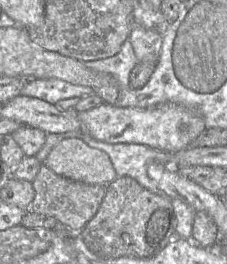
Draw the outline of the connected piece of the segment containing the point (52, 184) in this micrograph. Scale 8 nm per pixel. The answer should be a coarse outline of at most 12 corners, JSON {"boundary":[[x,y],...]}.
{"boundary":[[42,164],[29,210],[80,232],[107,185],[90,185]]}

